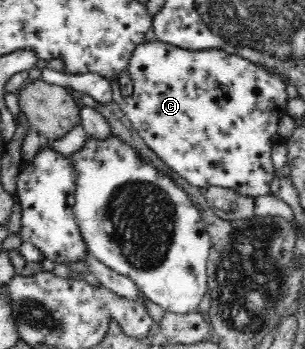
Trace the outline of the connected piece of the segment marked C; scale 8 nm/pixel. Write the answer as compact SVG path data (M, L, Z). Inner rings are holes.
M144 44L132 51L124 73L131 81L131 89L121 89L113 76L112 100L134 127L137 138L143 139L169 169L198 188L226 187L255 198L272 193L271 182L275 168L272 147L274 143L285 141L277 135L277 123L287 114L289 99L285 94L284 79L240 55L229 55L223 50L187 51L177 47Z

